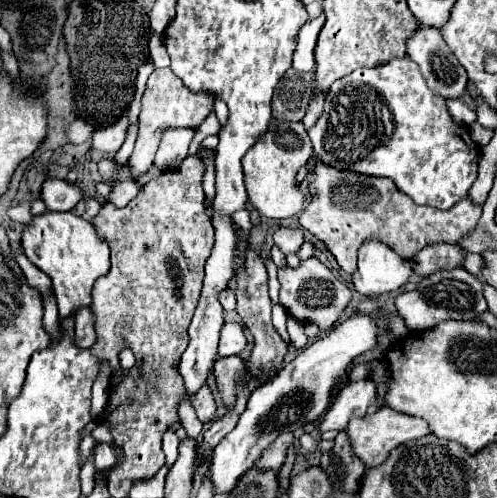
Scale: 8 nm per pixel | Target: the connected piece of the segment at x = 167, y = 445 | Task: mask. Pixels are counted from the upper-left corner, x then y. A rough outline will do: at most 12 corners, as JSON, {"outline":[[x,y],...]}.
{"outline":[[173,430],[163,434],[163,452],[171,468],[179,456],[179,438]]}

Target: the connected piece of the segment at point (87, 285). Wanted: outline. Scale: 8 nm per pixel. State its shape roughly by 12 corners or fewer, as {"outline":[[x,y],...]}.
{"outline":[[73,212],[33,216],[25,256],[53,284],[59,316],[91,306],[107,240]]}

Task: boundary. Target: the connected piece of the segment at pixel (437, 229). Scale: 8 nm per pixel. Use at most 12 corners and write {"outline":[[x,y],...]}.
{"outline":[[311,170],[299,224],[355,272],[365,240],[409,260],[481,206],[417,206],[387,178]]}

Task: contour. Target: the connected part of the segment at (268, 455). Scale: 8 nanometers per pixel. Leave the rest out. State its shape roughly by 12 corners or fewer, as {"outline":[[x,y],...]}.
{"outline":[[289,432],[263,450],[255,470],[279,470],[293,444]]}

